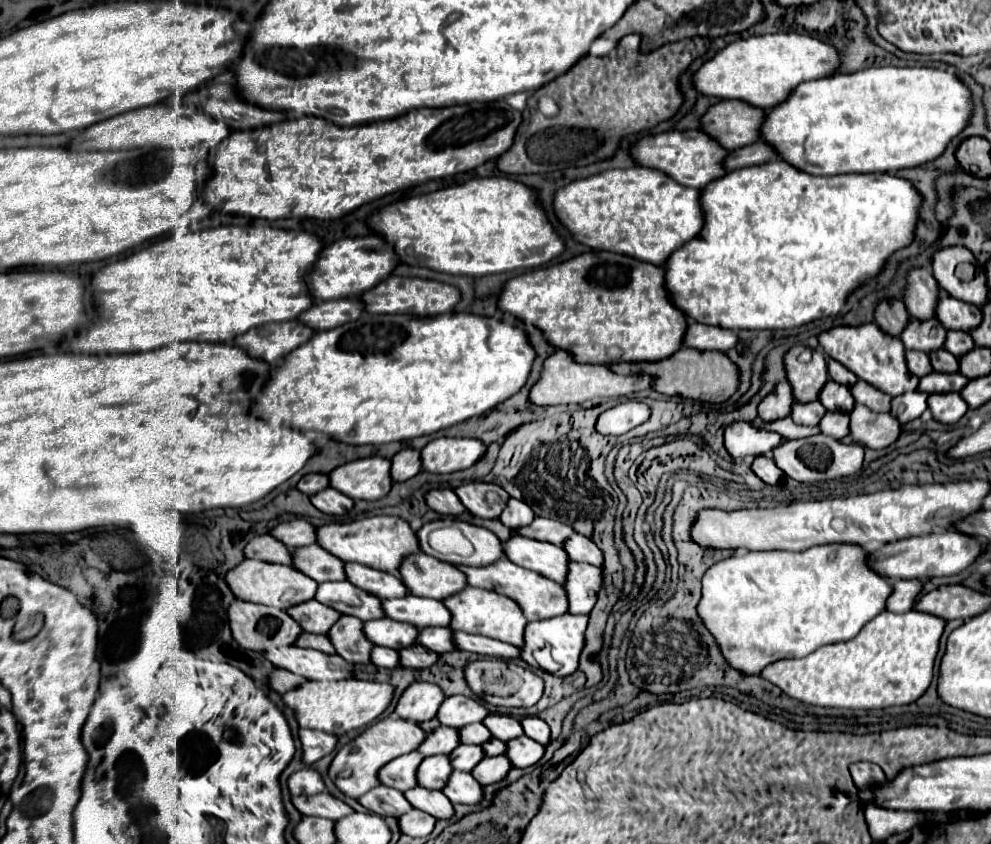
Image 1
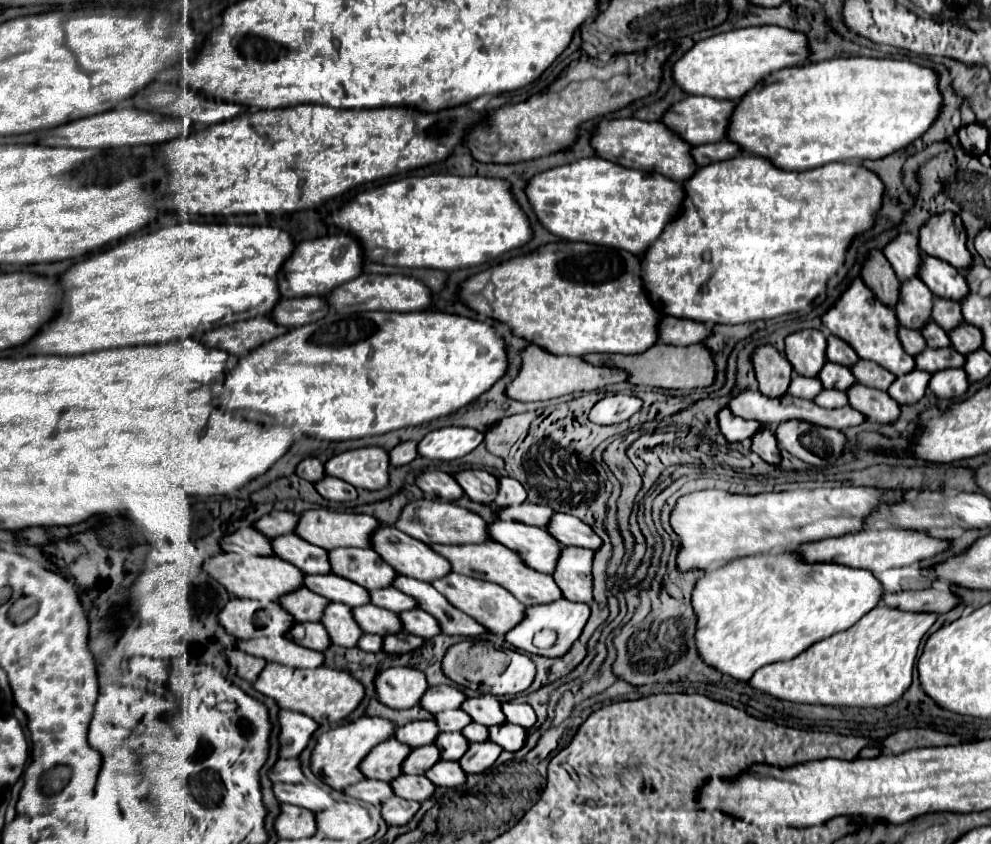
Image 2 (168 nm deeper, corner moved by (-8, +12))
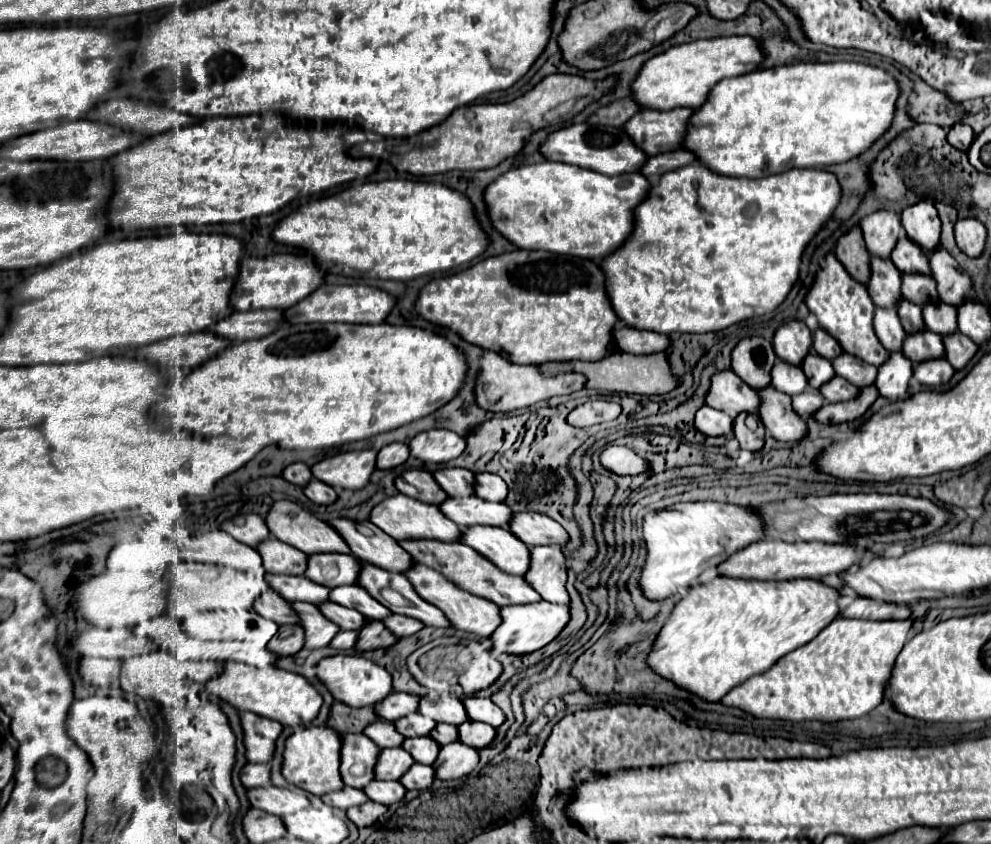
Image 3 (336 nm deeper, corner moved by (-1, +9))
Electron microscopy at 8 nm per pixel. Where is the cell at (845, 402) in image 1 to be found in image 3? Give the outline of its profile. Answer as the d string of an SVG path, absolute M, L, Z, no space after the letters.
M815 352L807 354L807 358L803 360L803 372L805 372L805 376L807 376L807 380L809 380L809 386L811 386L813 390L819 390L821 384L829 382L827 378L833 378L833 376L835 376L831 362L825 360L823 356L815 354Z

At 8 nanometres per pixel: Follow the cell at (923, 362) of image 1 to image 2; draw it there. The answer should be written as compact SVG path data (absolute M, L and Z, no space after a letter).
M900 327L898 337L902 341L904 351L910 353L910 355L914 355L914 357L926 349L926 339L922 339L922 333L920 331L910 331L910 329Z

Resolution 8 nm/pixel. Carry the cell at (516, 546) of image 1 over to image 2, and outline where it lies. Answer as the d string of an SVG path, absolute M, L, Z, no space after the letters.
M496 521L488 529L494 541L516 551L528 567L542 573L554 573L562 547L546 529L514 521Z

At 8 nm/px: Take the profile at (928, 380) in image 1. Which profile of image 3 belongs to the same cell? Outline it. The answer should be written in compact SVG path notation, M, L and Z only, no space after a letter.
M925 328L919 334L907 334L907 342L903 342L903 354L911 362L941 358L943 356L943 342L941 342L939 334Z

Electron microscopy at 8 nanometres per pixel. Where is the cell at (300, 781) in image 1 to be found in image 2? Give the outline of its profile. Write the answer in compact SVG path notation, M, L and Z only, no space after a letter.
M280 759L272 769L270 769L270 779L276 781L290 781L290 783L302 783L306 781L302 773L302 765L298 759Z

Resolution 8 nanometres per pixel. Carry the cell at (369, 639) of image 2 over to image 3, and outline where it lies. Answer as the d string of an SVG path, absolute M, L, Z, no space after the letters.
M341 630L341 632L329 642L329 646L333 646L335 650L349 650L349 648L355 646L355 640L357 640L357 632L353 632L353 630L349 630L349 632Z

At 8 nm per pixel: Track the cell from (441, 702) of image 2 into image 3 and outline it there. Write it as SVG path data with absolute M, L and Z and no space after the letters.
M391 692L387 698L383 698L383 702L375 704L375 714L381 720L395 722L395 720L415 712L417 704L419 704L419 696L403 694L403 692Z

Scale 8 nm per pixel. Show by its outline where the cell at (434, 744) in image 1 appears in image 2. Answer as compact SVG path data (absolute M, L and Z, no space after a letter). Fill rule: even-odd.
M434 719L428 721L414 721L414 723L406 723L402 727L396 729L396 739L400 743L410 745L410 747L422 747L428 743L434 743L434 739L438 739L438 723L434 723ZM412 741L424 741L422 745L412 745Z

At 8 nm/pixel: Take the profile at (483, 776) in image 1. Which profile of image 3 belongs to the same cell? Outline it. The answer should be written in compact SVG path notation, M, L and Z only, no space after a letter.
M451 742L439 748L439 758L433 764L439 780L457 780L471 774L479 764L477 750L461 742Z

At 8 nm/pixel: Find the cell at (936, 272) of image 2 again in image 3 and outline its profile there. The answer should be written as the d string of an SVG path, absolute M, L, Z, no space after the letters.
M903 236L897 244L895 250L891 250L891 260L901 272L921 272L921 274L931 274L927 266L927 254L923 248L915 246L907 236Z

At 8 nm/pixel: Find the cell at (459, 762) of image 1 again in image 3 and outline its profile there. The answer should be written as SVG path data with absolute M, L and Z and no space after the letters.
M421 736L421 738L407 738L401 746L403 750L411 752L411 756L415 758L415 762L419 764L433 764L437 754L439 754L439 744L435 740L431 740L429 736Z

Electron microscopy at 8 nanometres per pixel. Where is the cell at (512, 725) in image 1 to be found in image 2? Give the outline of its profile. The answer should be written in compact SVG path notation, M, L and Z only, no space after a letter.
M482 695L468 699L462 709L474 719L474 723L492 727L506 723L506 717L502 715L502 703L494 695Z

